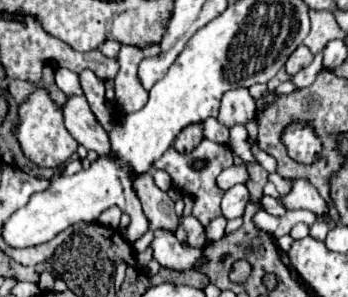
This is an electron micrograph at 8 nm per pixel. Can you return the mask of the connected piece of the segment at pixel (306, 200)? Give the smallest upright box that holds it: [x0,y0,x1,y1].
[282,179,328,215]

